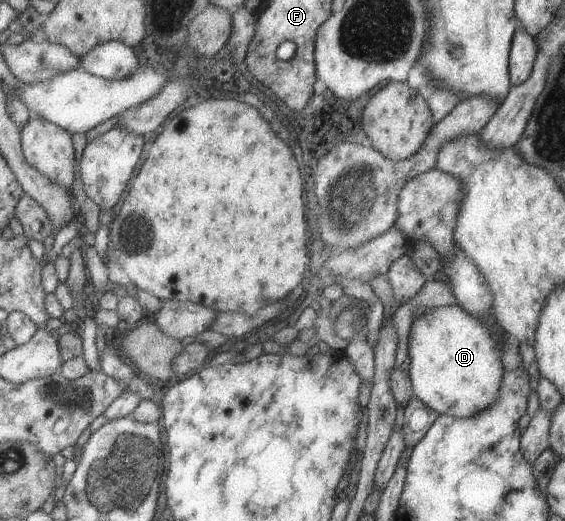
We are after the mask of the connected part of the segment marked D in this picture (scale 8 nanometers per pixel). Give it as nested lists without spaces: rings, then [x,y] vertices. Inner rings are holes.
[[[457,304],[428,310],[412,321],[407,337],[407,355],[410,361],[407,374],[413,395],[426,407],[433,409],[437,415],[450,415],[450,417],[472,417],[478,411],[492,407],[498,399],[498,389],[502,379],[498,345],[494,343],[486,327]]]

